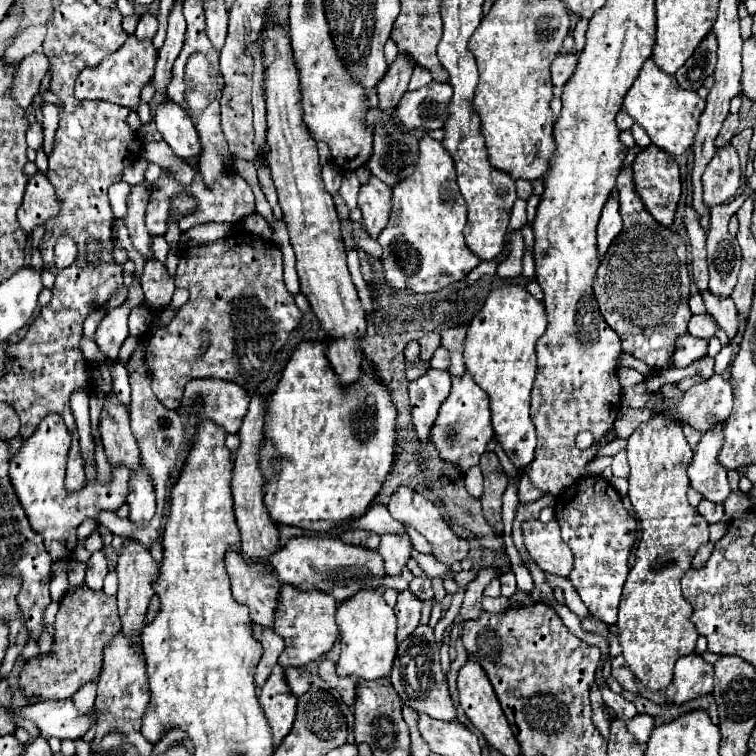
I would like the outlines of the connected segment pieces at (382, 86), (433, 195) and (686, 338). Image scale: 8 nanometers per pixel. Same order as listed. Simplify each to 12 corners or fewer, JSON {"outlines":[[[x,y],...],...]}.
{"outlines":[[[398,54],[376,86],[384,120],[408,90],[414,70],[408,56]],[[424,134],[380,232],[390,288],[436,292],[478,262],[452,156]],[[684,334],[676,340],[674,368],[704,358],[708,340]]]}

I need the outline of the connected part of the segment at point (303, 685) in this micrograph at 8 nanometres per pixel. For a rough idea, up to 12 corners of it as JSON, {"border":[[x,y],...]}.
{"border":[[286,668],[290,692],[298,698],[310,688],[310,672]]}

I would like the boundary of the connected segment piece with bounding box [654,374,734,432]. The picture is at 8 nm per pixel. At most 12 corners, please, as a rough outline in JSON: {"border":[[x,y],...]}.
{"border":[[714,374],[682,398],[660,402],[668,412],[704,432],[710,420],[726,420],[734,394]]}

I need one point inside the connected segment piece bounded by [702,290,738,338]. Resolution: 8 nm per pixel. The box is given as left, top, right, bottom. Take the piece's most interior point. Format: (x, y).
(722, 309)

